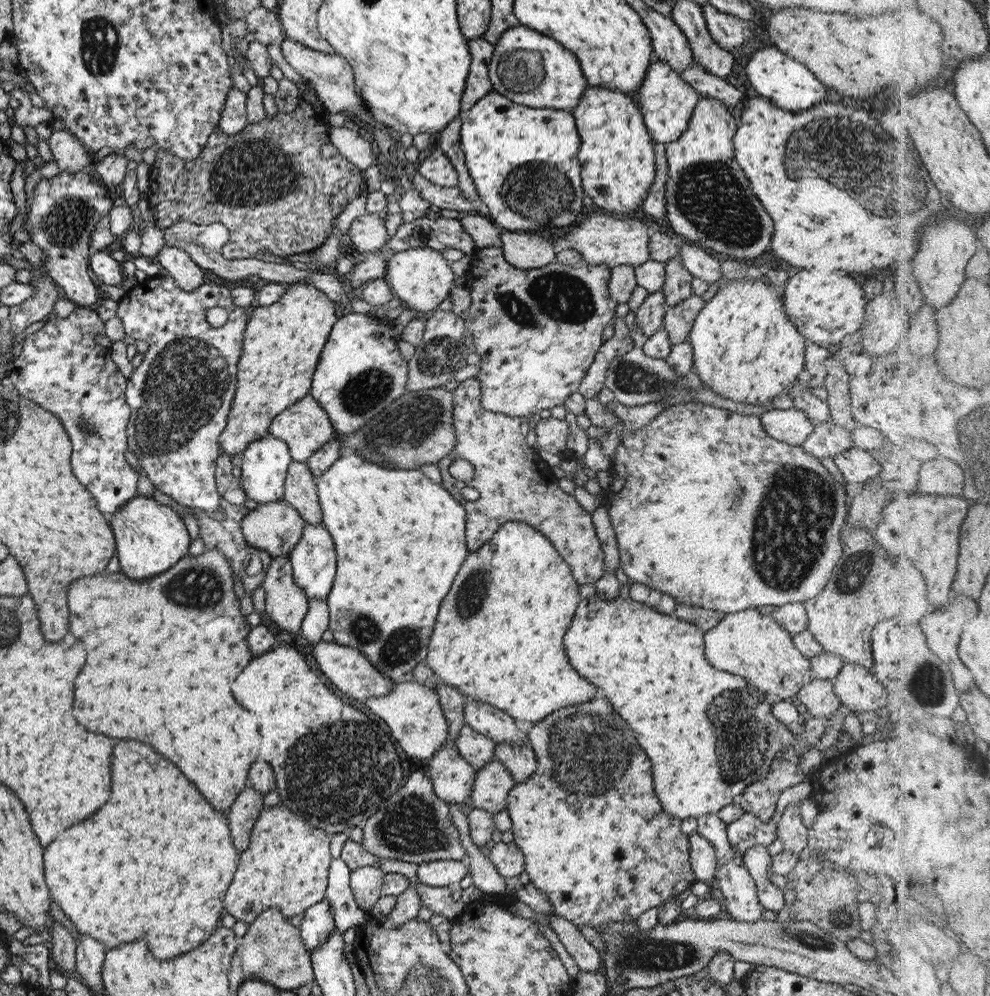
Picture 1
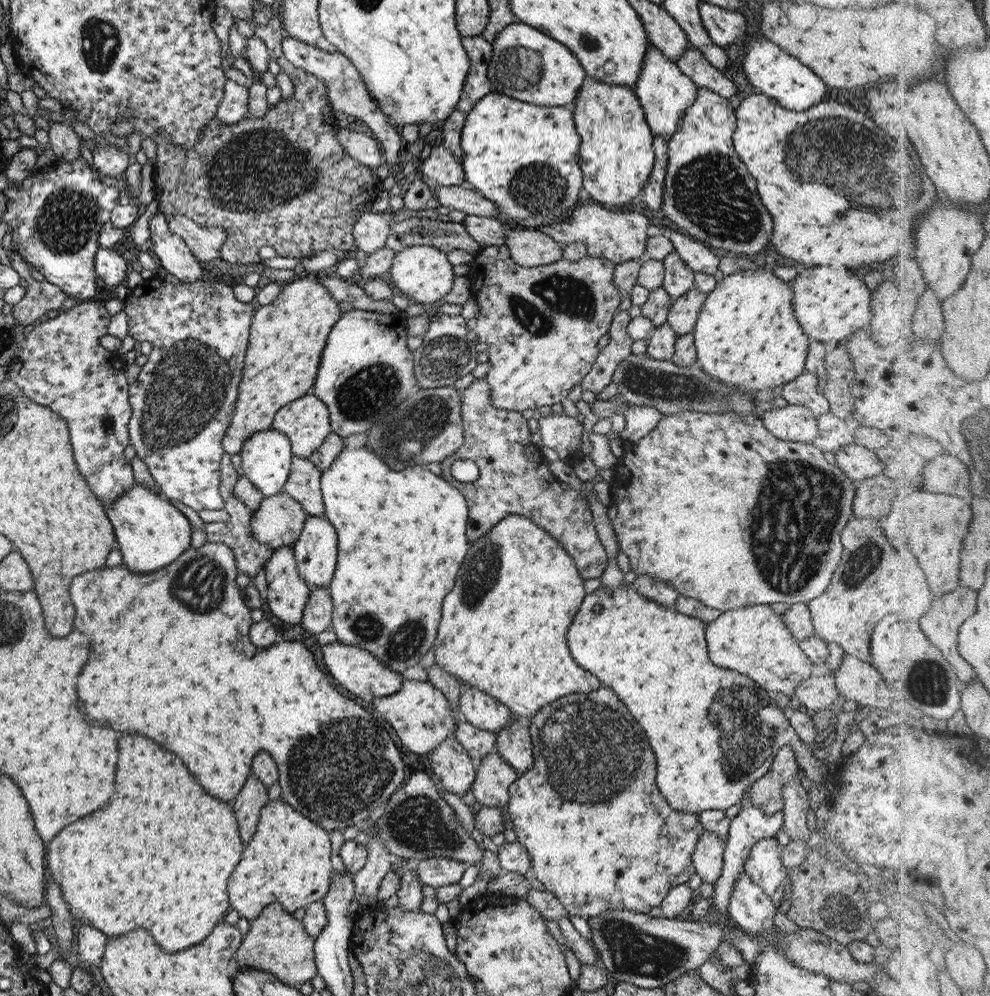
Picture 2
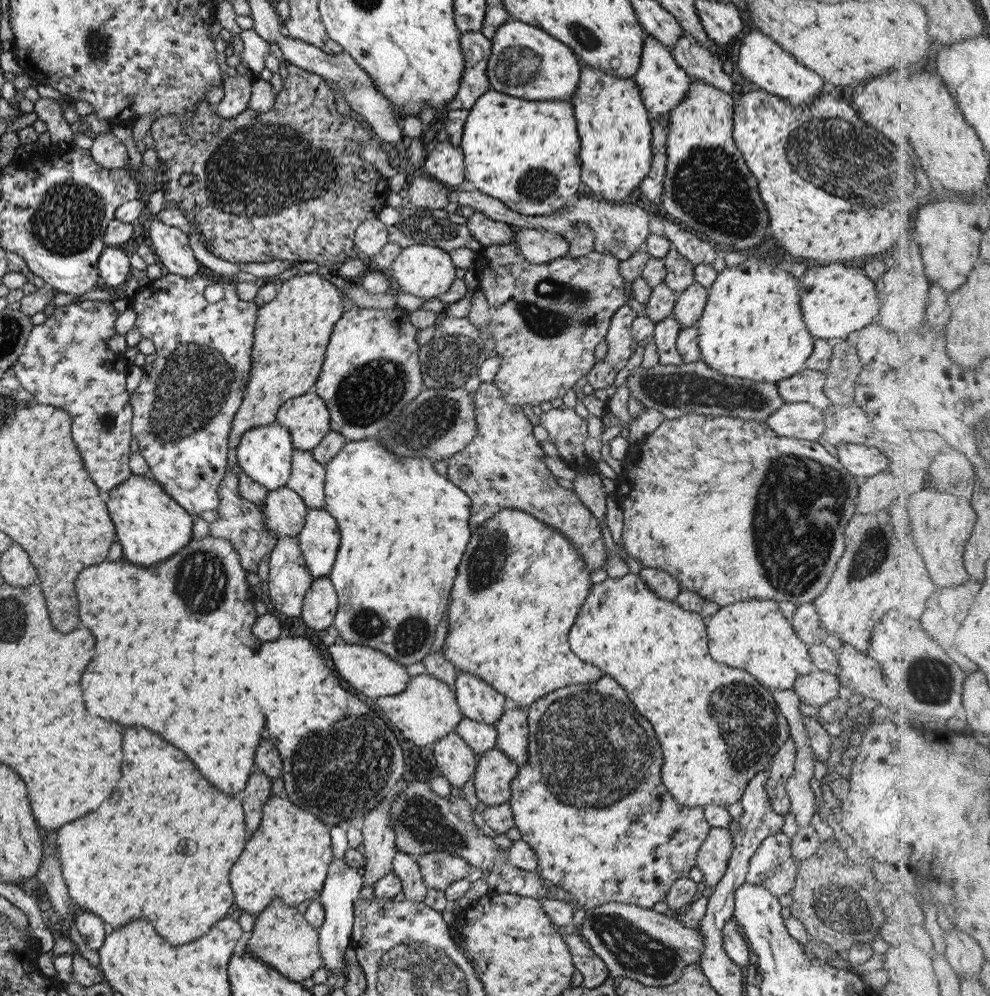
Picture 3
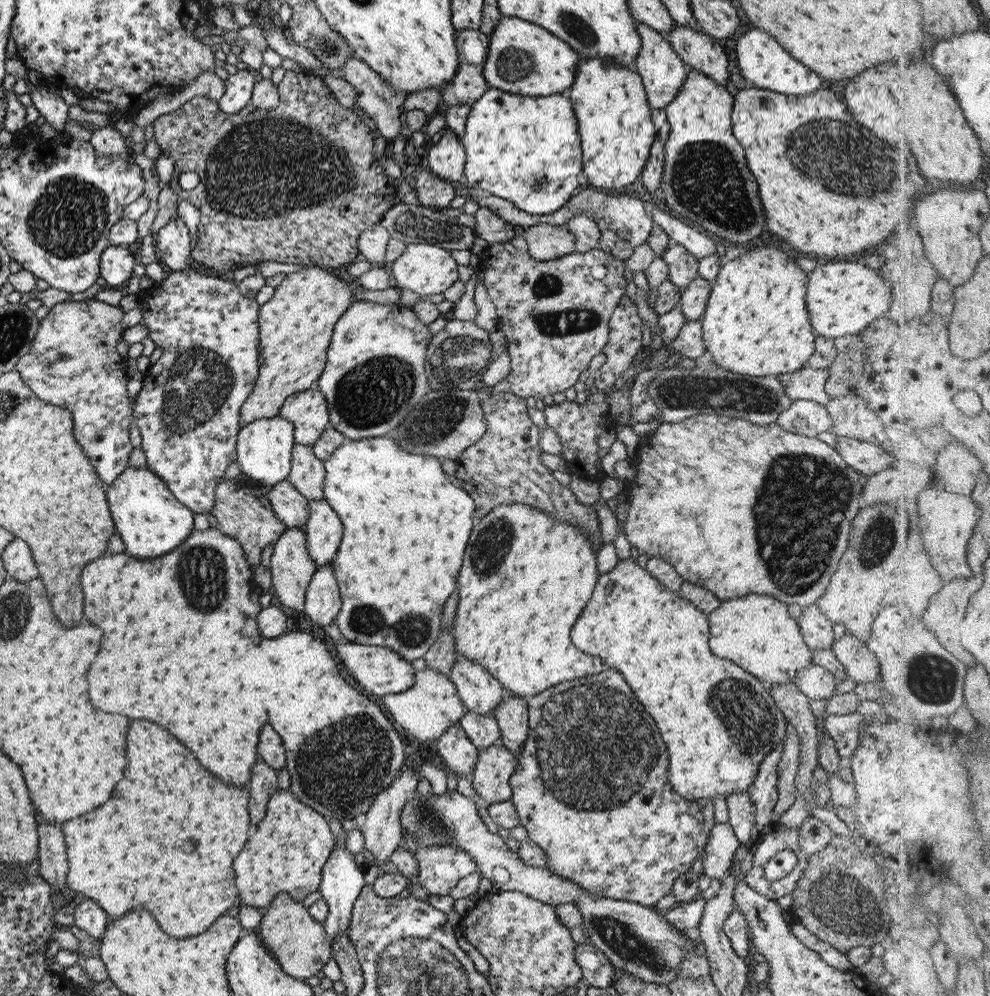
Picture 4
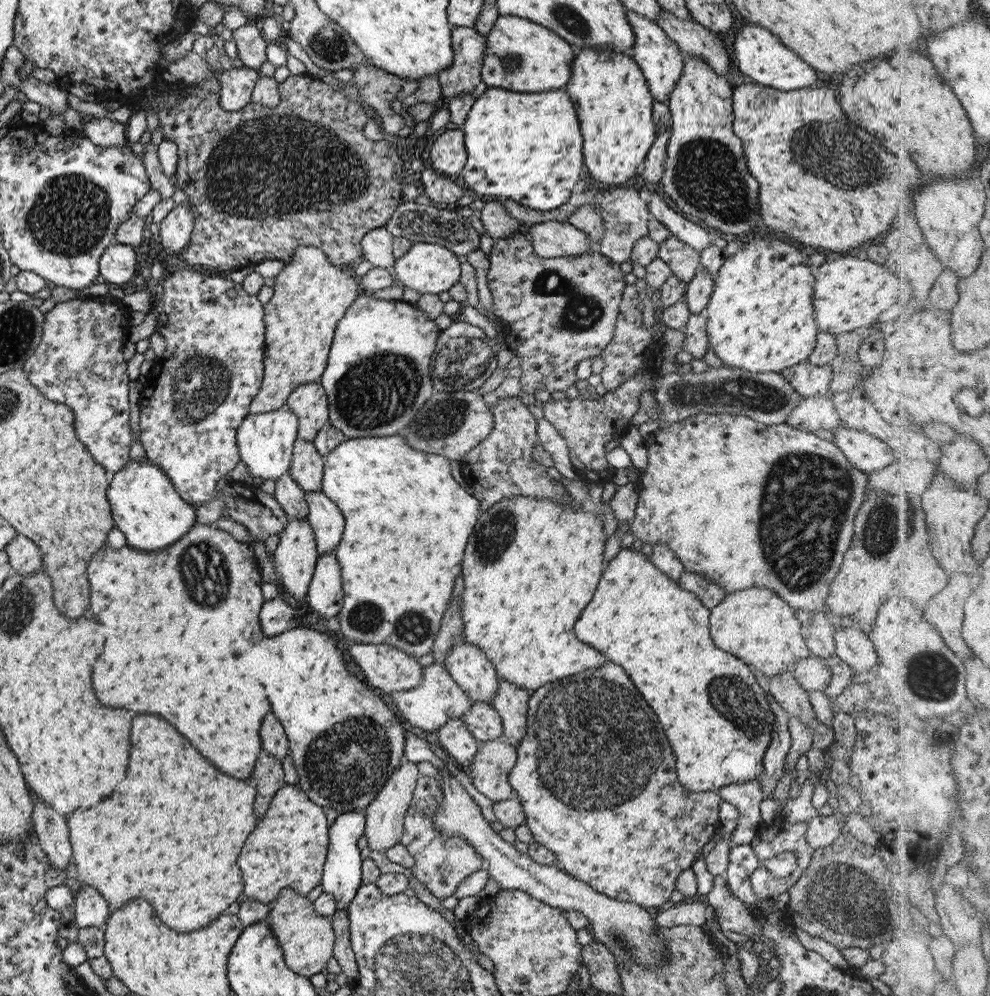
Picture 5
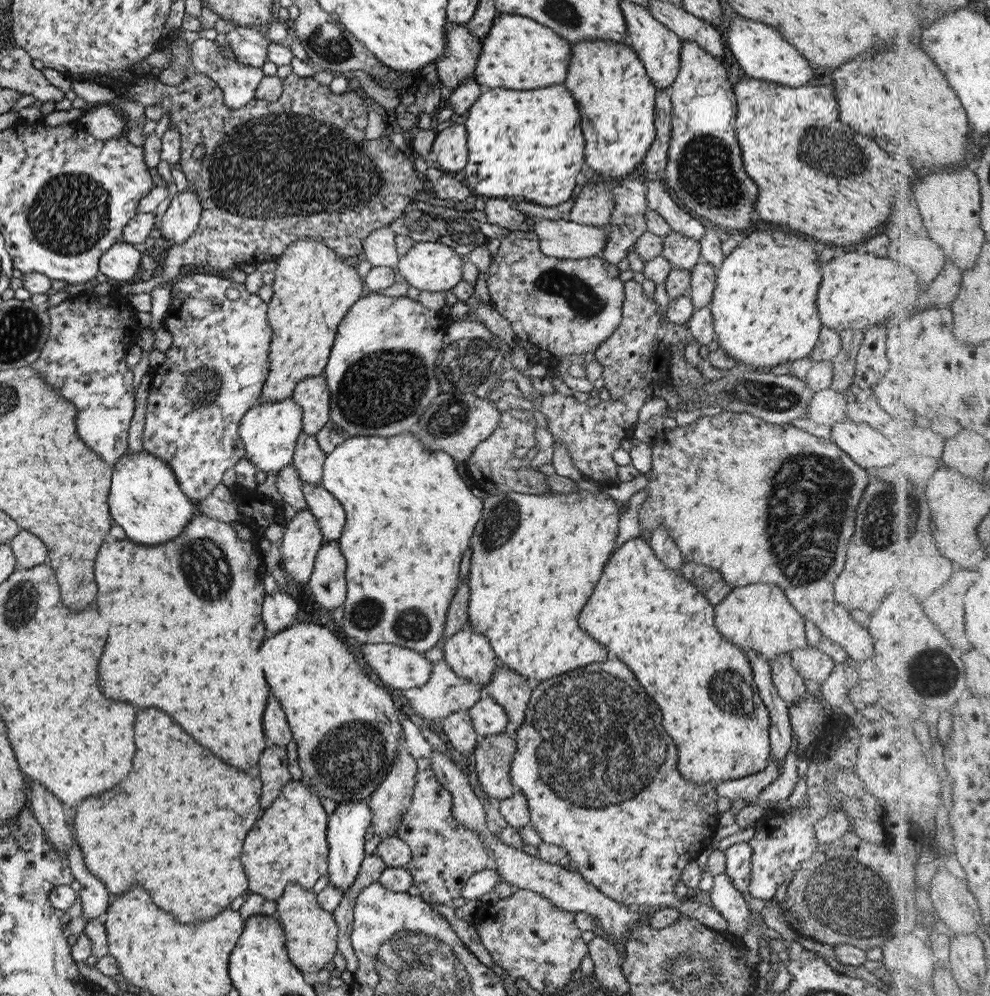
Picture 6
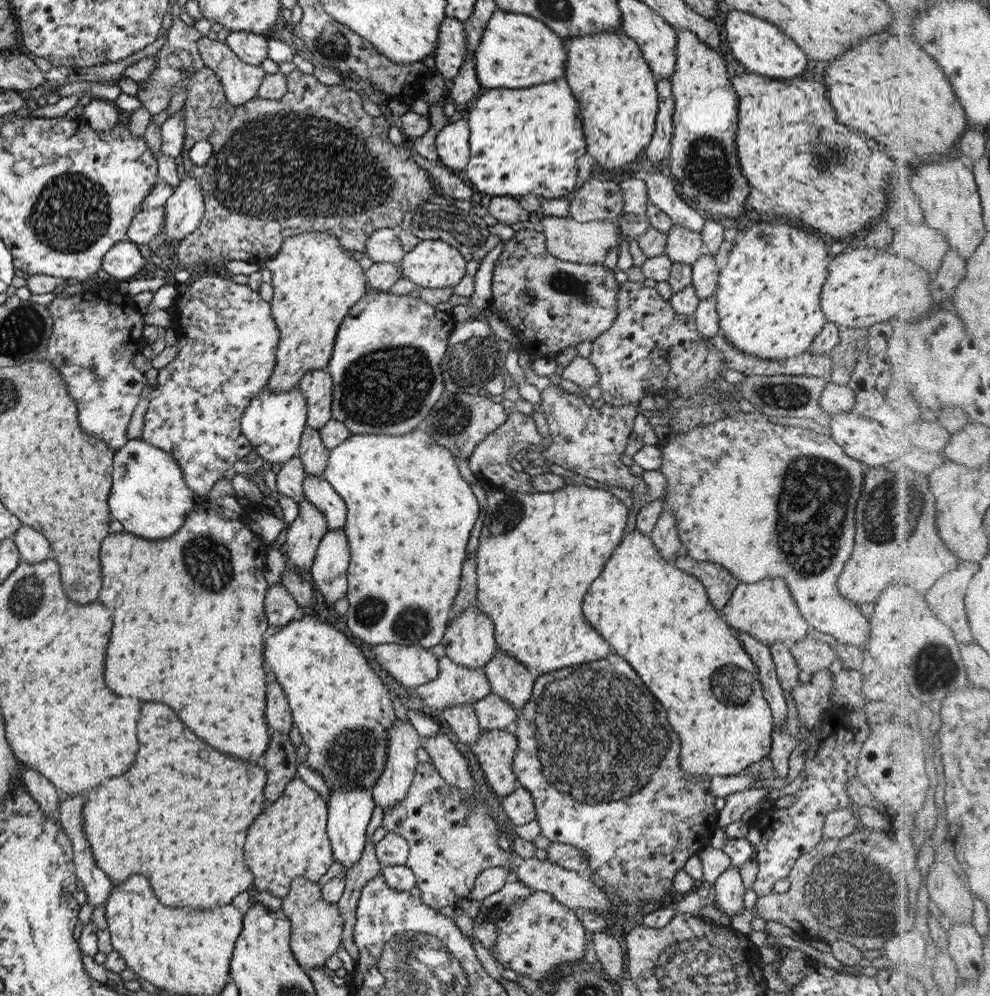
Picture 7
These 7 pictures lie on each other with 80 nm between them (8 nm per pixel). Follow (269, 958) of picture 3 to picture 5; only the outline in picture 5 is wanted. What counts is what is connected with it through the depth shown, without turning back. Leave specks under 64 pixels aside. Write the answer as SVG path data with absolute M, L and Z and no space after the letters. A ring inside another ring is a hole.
M292 888L281 889L269 907L265 920L270 926L273 938L281 947L286 967L302 977L310 977L321 972L332 956L334 932L330 918L318 915L306 895L301 896Z

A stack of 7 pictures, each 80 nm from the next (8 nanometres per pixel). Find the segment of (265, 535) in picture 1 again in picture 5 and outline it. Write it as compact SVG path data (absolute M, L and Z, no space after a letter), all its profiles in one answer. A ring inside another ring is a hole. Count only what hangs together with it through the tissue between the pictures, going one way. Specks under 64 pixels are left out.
M288 472L274 480L272 497L279 503L289 520L305 519L308 506L304 501L304 493Z

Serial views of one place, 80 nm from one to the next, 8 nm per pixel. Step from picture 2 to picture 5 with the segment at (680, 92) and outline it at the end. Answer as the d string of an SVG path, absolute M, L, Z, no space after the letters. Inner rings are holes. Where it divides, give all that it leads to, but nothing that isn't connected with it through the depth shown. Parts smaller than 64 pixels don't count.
M629 9L625 10L625 13L634 36L631 58L641 69L653 101L663 103L668 99L673 85L681 74L684 63L683 54L681 54L678 46L665 34L665 31L657 26L657 23Z

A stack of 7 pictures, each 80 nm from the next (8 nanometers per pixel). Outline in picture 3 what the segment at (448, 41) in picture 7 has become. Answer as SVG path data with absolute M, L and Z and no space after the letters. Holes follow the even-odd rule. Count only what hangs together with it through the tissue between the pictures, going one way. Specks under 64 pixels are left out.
M477 31L459 33L458 43L464 65L457 92L447 101L446 108L469 112L477 97L490 89L485 69L491 41Z

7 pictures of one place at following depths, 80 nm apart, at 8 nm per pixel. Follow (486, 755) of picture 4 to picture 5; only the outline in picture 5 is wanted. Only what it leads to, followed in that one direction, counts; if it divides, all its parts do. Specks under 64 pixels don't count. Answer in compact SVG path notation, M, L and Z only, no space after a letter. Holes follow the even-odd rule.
M502 737L480 743L470 765L472 785L493 803L508 799L513 790L508 783L507 775L514 765L516 755L516 749L509 746Z

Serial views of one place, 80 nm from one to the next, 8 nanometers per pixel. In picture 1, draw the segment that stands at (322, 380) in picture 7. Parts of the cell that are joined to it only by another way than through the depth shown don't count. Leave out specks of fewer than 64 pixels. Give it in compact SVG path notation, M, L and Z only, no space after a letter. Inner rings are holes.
M310 394L276 414L268 425L268 434L285 442L293 462L299 463L305 463L313 452L336 436L324 408Z

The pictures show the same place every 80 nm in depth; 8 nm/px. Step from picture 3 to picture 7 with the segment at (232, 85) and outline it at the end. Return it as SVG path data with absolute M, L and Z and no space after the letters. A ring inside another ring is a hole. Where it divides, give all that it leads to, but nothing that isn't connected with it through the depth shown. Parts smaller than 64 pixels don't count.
M199 37L197 48L204 66L217 75L229 104L237 106L256 96L264 75L260 65L239 60L225 43L217 39Z

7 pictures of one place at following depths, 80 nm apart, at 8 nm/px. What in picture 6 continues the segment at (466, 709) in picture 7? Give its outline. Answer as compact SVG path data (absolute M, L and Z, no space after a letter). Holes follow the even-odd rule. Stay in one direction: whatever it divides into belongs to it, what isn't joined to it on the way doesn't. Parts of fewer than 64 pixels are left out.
M459 710L459 712L445 715L439 724L447 738L445 742L449 743L451 748L461 754L469 754L474 751L479 736L475 734L475 730L471 726L471 717L467 711Z

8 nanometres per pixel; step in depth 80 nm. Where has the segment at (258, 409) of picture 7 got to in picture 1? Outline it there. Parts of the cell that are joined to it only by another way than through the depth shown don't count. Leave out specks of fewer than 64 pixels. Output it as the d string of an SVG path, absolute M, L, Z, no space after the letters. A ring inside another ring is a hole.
M269 434L249 443L242 452L239 481L247 498L257 504L273 502L282 498L286 470L292 462L288 446L281 439Z

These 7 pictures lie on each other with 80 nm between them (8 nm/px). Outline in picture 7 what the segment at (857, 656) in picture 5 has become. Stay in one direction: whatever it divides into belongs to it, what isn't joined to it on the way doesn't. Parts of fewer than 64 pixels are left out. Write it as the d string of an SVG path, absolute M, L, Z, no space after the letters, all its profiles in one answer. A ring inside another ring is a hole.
M737 411L735 415L732 417L725 416L712 422L711 424L705 424L703 426L698 426L697 428L692 428L687 432L677 432L670 433L664 437L660 443L659 448L661 453L661 466L657 468L657 472L660 472L667 480L667 488L665 489L664 494L659 498L664 497L664 501L662 504L661 511L673 511L675 520L676 520L676 529L678 532L678 539L680 540L680 546L685 550L685 552L696 561L705 561L710 563L715 563L721 565L723 568L726 568L737 580L739 583L754 583L761 579L768 579L769 577L779 577L781 580L785 581L787 588L789 589L790 595L793 597L795 601L796 607L799 609L800 615L806 620L809 628L816 629L819 632L830 634L834 639L839 640L840 642L845 642L847 645L857 646L858 648L866 648L867 640L868 640L868 620L865 619L861 612L859 611L859 606L855 606L850 600L843 598L837 590L836 582L840 572L842 571L843 564L845 564L845 560L849 558L849 554L851 554L851 548L853 548L853 508L856 507L855 502L859 498L859 493L861 492L862 478L863 473L865 472L866 467L863 466L858 460L847 456L843 449L830 437L830 435L822 435L811 431L810 429L805 429L802 427L791 427L791 426L782 426L779 424L774 424L767 419L766 416L759 412L748 412L743 413L741 411Z

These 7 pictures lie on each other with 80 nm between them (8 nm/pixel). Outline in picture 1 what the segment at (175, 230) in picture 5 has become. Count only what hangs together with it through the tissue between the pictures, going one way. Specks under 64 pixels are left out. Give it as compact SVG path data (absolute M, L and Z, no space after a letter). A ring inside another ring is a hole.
M164 244L156 258L182 291L192 291L203 282L203 270L183 250Z

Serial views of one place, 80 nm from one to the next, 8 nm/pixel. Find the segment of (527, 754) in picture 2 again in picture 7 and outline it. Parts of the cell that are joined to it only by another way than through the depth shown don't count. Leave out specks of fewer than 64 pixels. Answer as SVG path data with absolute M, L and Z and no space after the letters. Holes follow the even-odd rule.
M497 648L488 660L484 674L489 682L489 692L505 700L509 708L519 714L529 701L535 675Z

